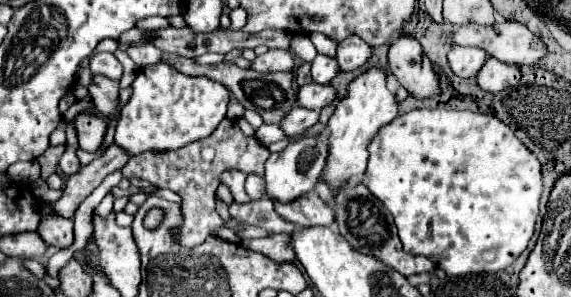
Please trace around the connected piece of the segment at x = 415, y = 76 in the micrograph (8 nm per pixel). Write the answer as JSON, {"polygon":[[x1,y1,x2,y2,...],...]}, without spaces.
{"polygon":[[397,36,389,48,389,70,401,86,415,98,435,98,441,94,441,82,425,56,421,44,409,36]]}

